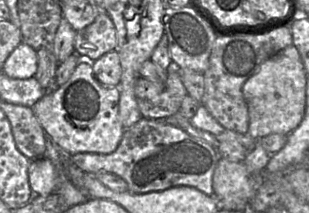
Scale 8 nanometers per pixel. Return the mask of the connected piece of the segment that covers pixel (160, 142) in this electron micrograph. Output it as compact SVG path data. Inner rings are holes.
M142 117L125 129L117 149L110 154L76 153L69 160L90 175L109 172L126 181L129 191L148 193L171 187L195 187L213 196L213 174L220 159L216 148L201 139L190 136L182 129L156 119Z

